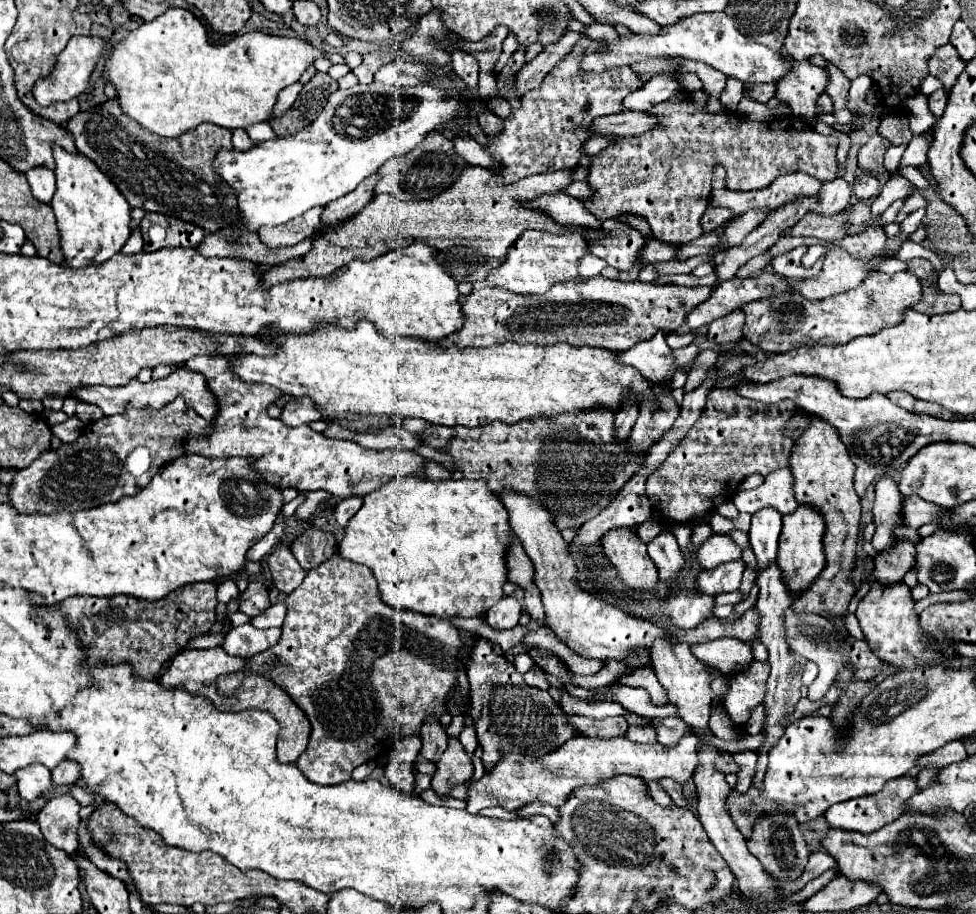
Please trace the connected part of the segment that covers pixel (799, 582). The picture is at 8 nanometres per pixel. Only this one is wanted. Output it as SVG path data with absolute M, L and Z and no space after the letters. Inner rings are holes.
M796 507L796 511L784 517L776 563L782 569L790 593L794 595L800 593L808 583L812 583L826 567L826 555L822 543L824 529L826 529L826 521L822 519L822 515L818 515L818 511L814 511L814 507Z

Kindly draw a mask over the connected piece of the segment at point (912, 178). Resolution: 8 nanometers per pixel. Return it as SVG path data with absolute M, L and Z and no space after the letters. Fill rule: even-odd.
M904 167L898 171L898 174L907 178L912 184L914 184L917 189L928 189L929 187L931 187L929 182L916 167Z

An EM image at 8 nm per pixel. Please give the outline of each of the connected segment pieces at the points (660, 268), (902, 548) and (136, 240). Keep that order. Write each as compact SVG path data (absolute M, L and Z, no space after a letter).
M694 257L690 261L668 261L668 263L654 263L654 269L656 273L662 277L662 275L672 275L672 273L690 273L696 265L704 263L704 261L710 261L714 263L712 257Z
M898 541L896 547L892 547L890 551L884 551L880 555L874 557L874 579L886 587L896 585L902 581L902 577L914 567L914 557L916 557L916 549L914 545L910 545L908 541Z
M136 227L136 229L132 231L132 235L128 237L126 245L122 247L122 253L124 253L124 255L130 255L130 253L136 253L136 251L142 251L142 247L144 247L142 231L140 231L140 227Z

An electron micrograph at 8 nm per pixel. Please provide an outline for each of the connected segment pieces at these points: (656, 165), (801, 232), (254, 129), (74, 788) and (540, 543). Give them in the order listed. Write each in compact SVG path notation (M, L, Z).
M688 93L678 97L670 97L666 103L658 103L650 109L650 113L660 117L660 125L646 131L644 135L636 137L620 137L614 145L600 151L592 165L588 183L594 189L594 199L586 201L586 209L594 213L598 219L618 217L620 213L634 213L646 217L654 237L668 243L688 243L702 235L700 219L706 211L708 197L710 197L710 179L712 167L716 163L726 167L726 187L736 191L750 191L750 189L764 189L768 187L778 175L790 171L806 171L808 175L828 181L836 177L836 137L820 135L812 125L804 123L802 119L778 117L772 121L756 123L746 121L738 113L720 111L716 115L708 113L708 109L698 111Z
M806 215L796 223L796 227L786 229L784 235L788 237L816 237L822 241L840 239L846 235L844 229L846 215L834 215L834 217L820 217L820 215Z
M264 121L264 123L258 123L258 125L250 125L248 129L248 135L250 135L250 139L256 143L256 141L262 141L262 139L270 139L270 137L274 137L274 131L272 131L272 127Z
M76 783L68 787L68 795L72 795L82 807L88 805L88 803L94 803L94 797L92 797L84 787L80 787L80 785L76 785Z
M504 491L500 495L500 501L508 509L510 525L518 539L524 545L526 555L532 559L536 567L534 583L542 593L542 605L546 611L546 625L556 633L560 641L564 641L572 651L586 659L626 659L628 651L636 647L646 647L654 643L658 635L662 635L662 629L656 627L650 621L634 619L632 615L624 613L620 607L606 603L604 599L596 597L594 593L582 589L578 585L578 573L572 561L572 555L568 553L568 543L562 539L558 529L554 527L552 515L534 503L532 499L526 499L524 495Z

